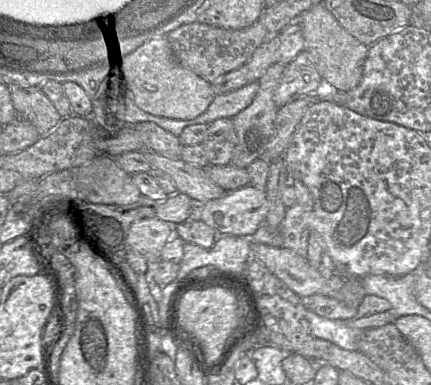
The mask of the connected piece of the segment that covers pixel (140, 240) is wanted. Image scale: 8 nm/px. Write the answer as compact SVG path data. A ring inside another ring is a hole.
M146 218L146 219L138 220L131 225L128 232L127 240L126 240L126 247L122 251L128 251L128 250L135 251L140 255L142 255L147 260L148 265L154 264L158 260L160 260L161 252L165 244L174 235L175 225L178 225L178 224L170 224L158 218Z

